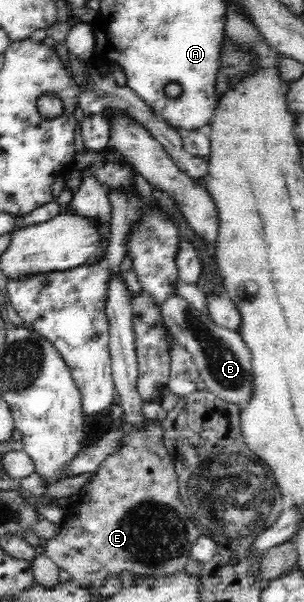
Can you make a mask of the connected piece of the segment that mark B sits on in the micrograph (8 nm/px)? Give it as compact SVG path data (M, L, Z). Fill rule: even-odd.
M177 294L169 295L164 301L160 312L162 313L164 325L167 325L167 330L171 333L173 341L176 341L176 344L183 345L191 354L193 362L195 362L199 370L200 379L206 383L205 389L214 393L218 398L225 400L225 402L240 404L240 407L243 407L252 394L253 376L251 353L249 353L249 348L245 346L241 335L238 332L220 327L209 316L205 316L193 304Z

